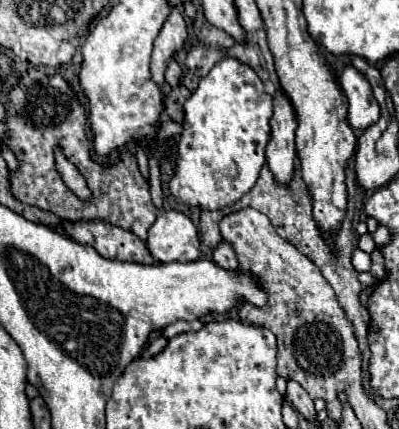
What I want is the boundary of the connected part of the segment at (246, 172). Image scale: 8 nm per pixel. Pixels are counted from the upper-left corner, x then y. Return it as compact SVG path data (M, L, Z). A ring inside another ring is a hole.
M225 55L225 59L221 59L219 63L215 63L213 69L205 77L201 77L197 91L185 101L183 133L181 139L177 141L179 151L177 173L169 183L173 197L189 207L209 211L223 209L241 199L255 185L259 171L265 165L265 145L271 135L269 125L271 115L273 115L273 95L265 93L263 81L249 65L229 55Z

